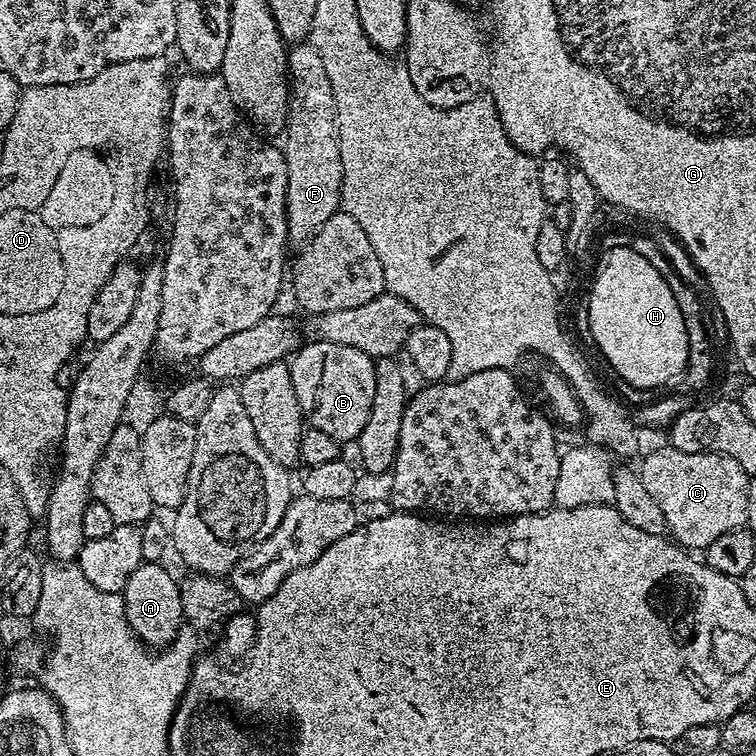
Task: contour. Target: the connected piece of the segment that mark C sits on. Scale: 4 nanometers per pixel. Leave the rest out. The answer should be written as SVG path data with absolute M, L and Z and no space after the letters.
M671 446L663 447L648 457L645 455L639 461L638 471L642 486L646 486L646 494L650 494L650 498L654 498L654 502L658 502L658 507L662 509L662 518L666 518L668 532L675 543L685 550L703 550L710 546L710 542L714 542L714 538L722 538L722 534L730 534L747 525L750 477L742 470L742 466L738 466L738 462L734 462L734 458L713 452L683 452Z

